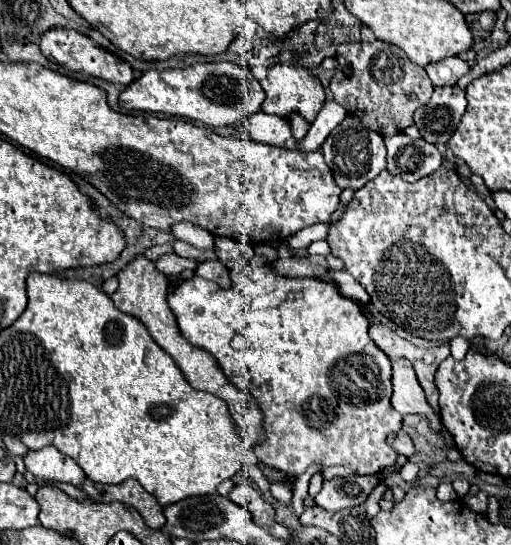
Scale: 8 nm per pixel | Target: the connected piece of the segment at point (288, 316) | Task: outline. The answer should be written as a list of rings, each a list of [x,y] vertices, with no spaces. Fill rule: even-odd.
[[[215,237],[215,255],[217,259],[229,269],[229,277],[231,277],[231,287],[229,289],[221,289],[219,285],[215,285],[213,281],[207,281],[207,279],[187,279],[183,281],[179,287],[175,287],[173,293],[167,295],[167,303],[173,311],[173,315],[177,317],[177,323],[179,323],[179,329],[183,333],[183,337],[191,343],[191,345],[197,345],[197,347],[203,347],[207,349],[215,359],[217,363],[221,365],[225,377],[243,393],[249,393],[257,399],[261,411],[263,411],[263,417],[265,417],[265,431],[267,431],[267,439],[263,445],[255,447],[255,455],[257,459],[267,465],[267,467],[273,467],[289,477],[299,477],[301,473],[305,473],[305,469],[311,465],[311,463],[321,463],[323,467],[329,467],[329,465],[343,465],[343,467],[349,467],[353,473],[357,475],[375,475],[379,473],[381,469],[385,467],[393,467],[395,465],[395,459],[397,459],[397,453],[387,445],[385,437],[391,433],[391,431],[401,431],[401,415],[391,407],[389,399],[391,399],[391,361],[389,357],[375,345],[375,341],[369,337],[369,321],[367,317],[363,315],[359,303],[355,303],[353,299],[349,297],[343,297],[337,287],[329,281],[323,281],[323,279],[295,279],[295,277],[283,277],[279,273],[275,273],[273,269],[273,261],[267,261],[267,257],[263,255],[257,255],[254,250],[254,245],[251,243],[243,243],[243,241],[235,241],[235,239],[229,239],[229,237]]]

